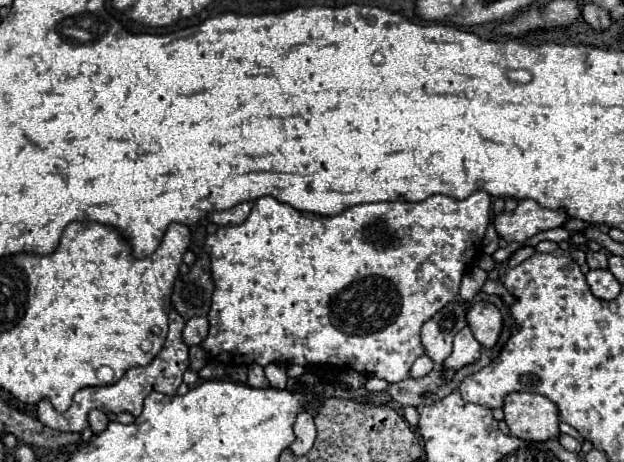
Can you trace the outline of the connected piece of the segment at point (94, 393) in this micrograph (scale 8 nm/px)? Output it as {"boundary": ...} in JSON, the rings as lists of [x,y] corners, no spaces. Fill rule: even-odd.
{"boundary":[[[172,309],[170,311],[168,339],[166,339],[162,351],[152,359],[150,365],[128,369],[126,375],[118,383],[80,389],[74,395],[72,405],[64,413],[58,413],[48,399],[42,399],[42,401],[36,403],[38,419],[44,425],[48,425],[50,429],[58,429],[58,431],[84,431],[88,427],[88,413],[90,413],[90,409],[100,409],[104,413],[130,413],[130,415],[138,417],[142,413],[146,395],[150,395],[152,391],[160,391],[164,395],[176,395],[176,389],[182,383],[182,375],[188,369],[188,347],[182,341],[182,329],[184,329],[184,319]]]}

